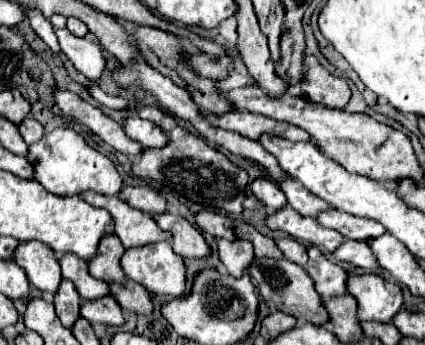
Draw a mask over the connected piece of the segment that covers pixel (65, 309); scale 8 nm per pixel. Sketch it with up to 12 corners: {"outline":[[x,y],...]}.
{"outline":[[62,279],[54,305],[66,329],[82,317],[74,283]]}

